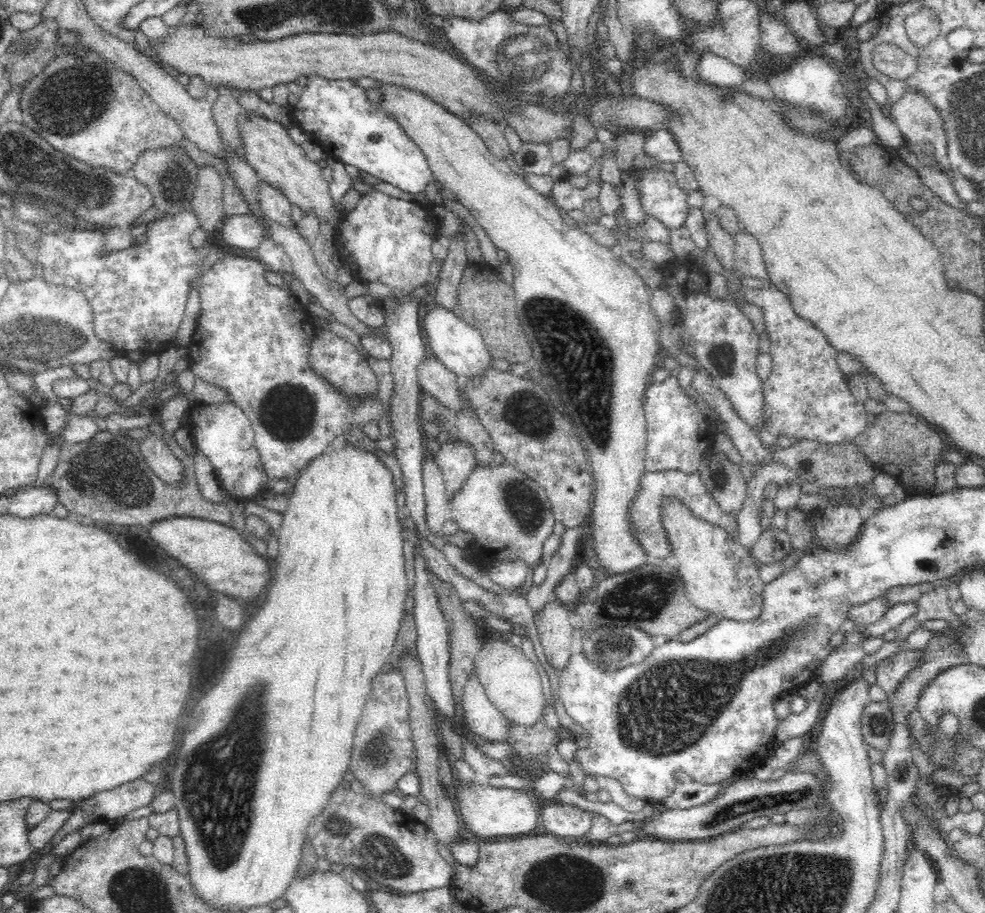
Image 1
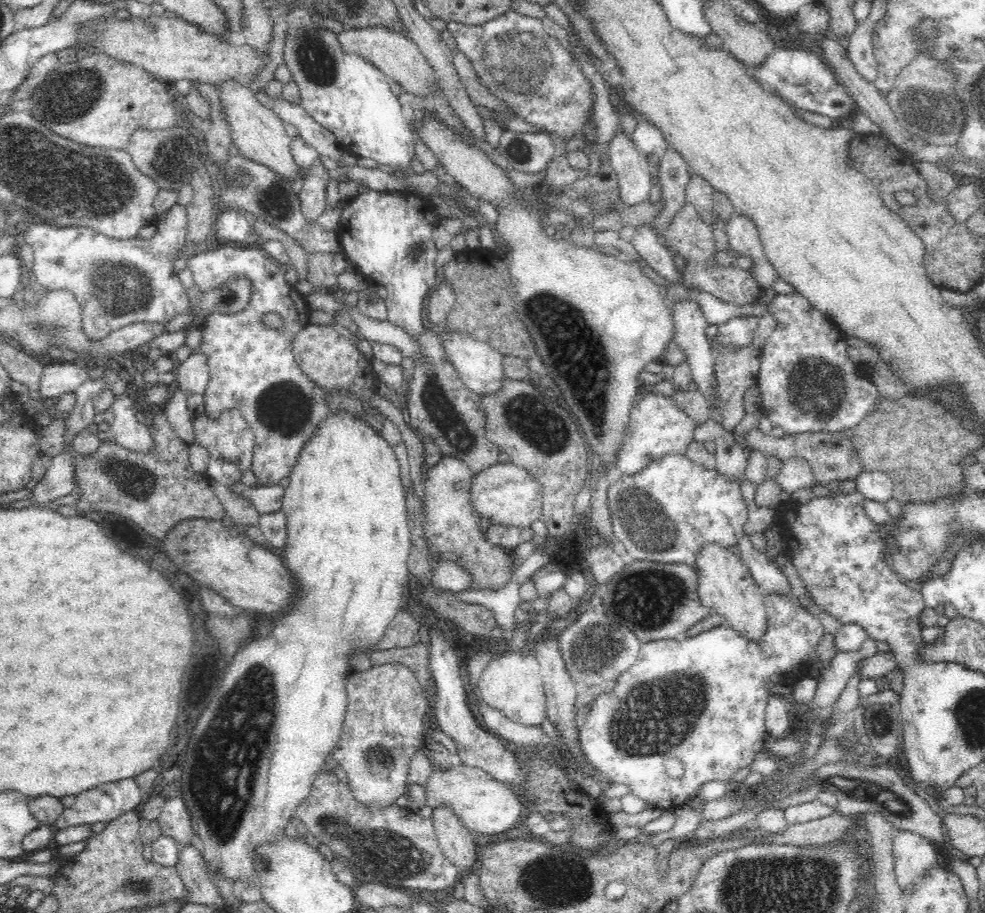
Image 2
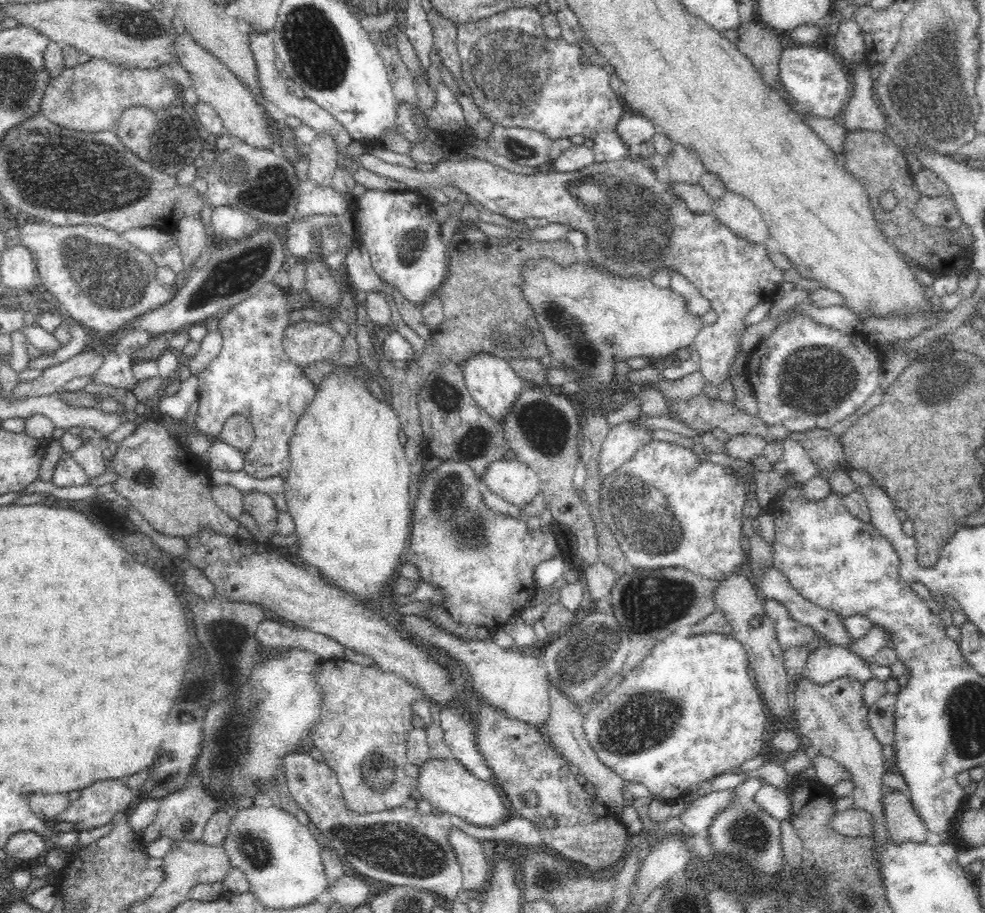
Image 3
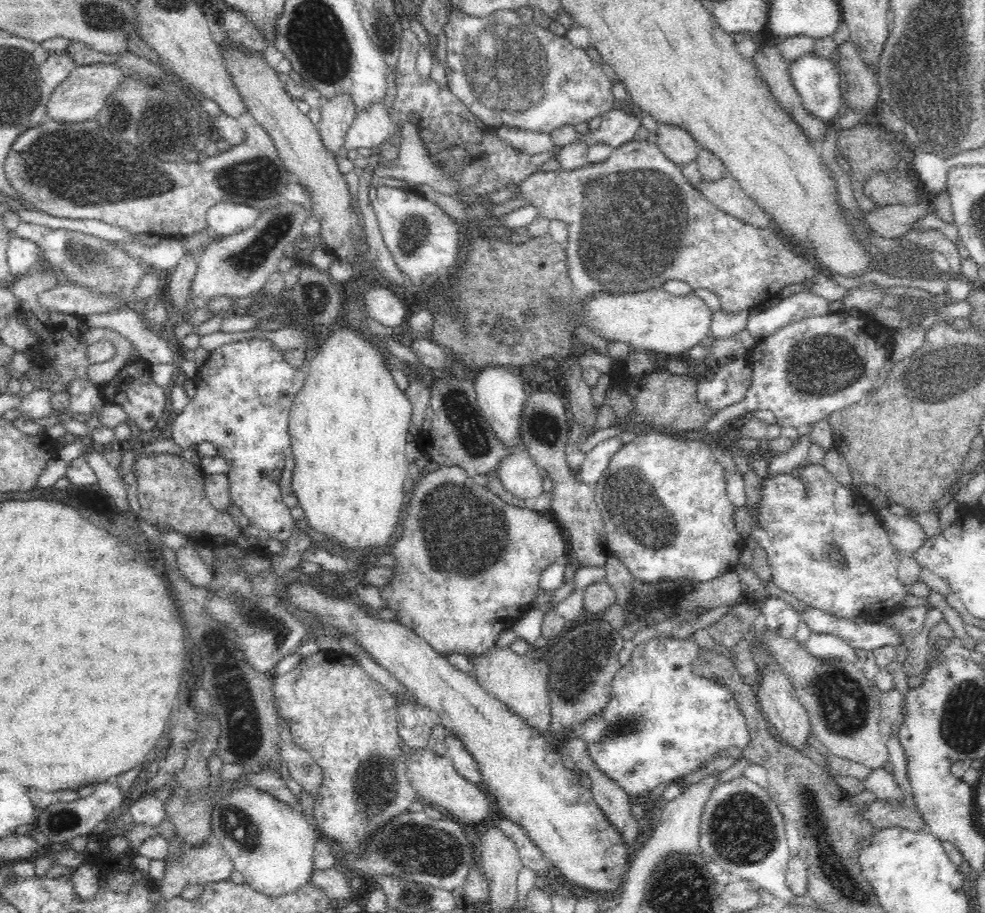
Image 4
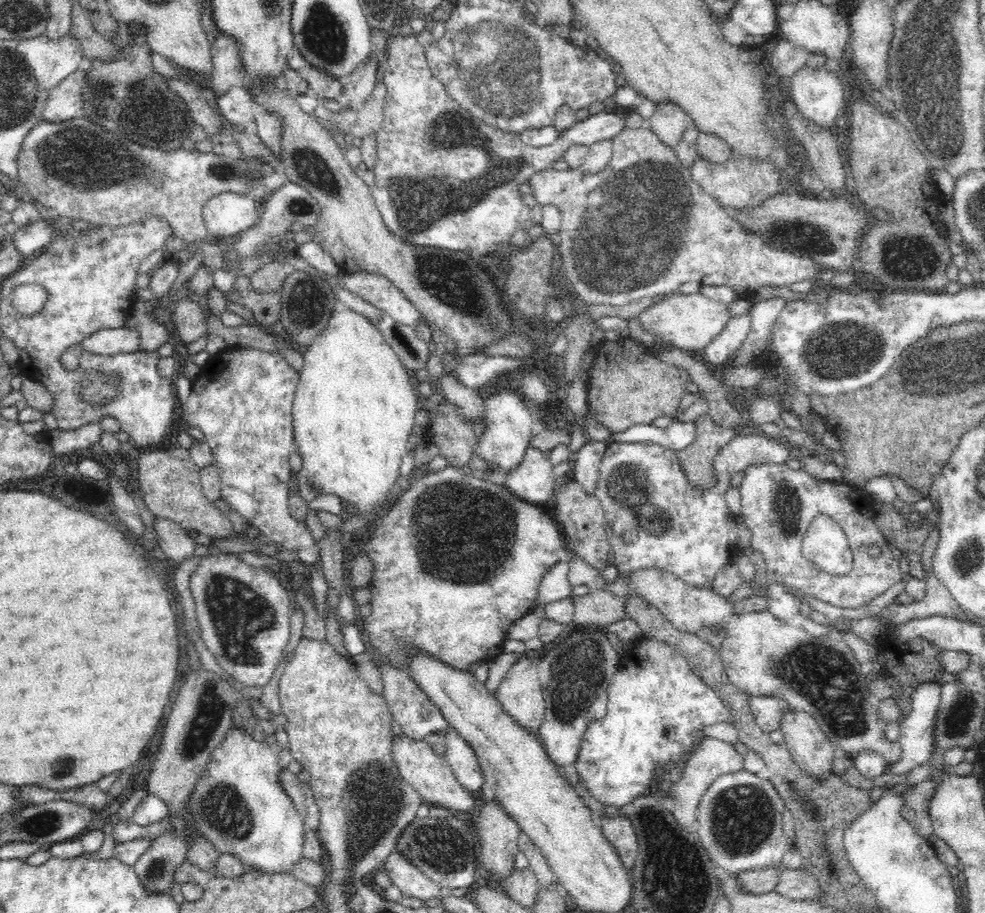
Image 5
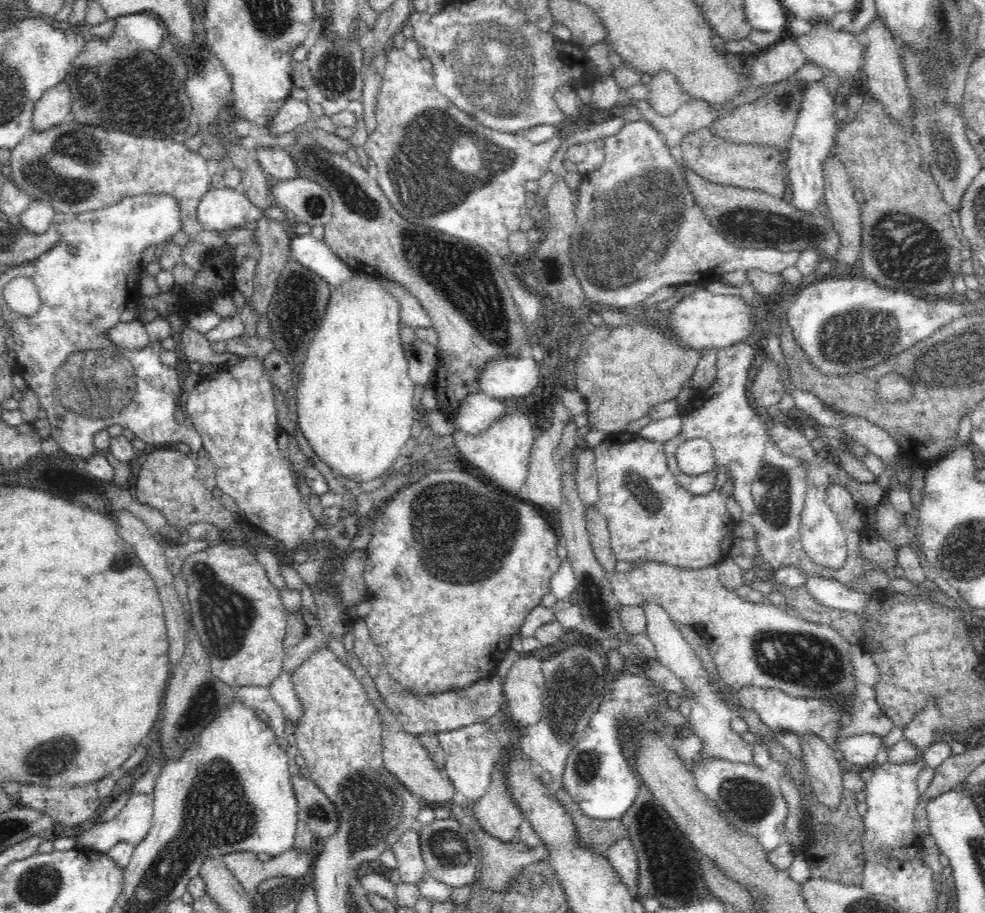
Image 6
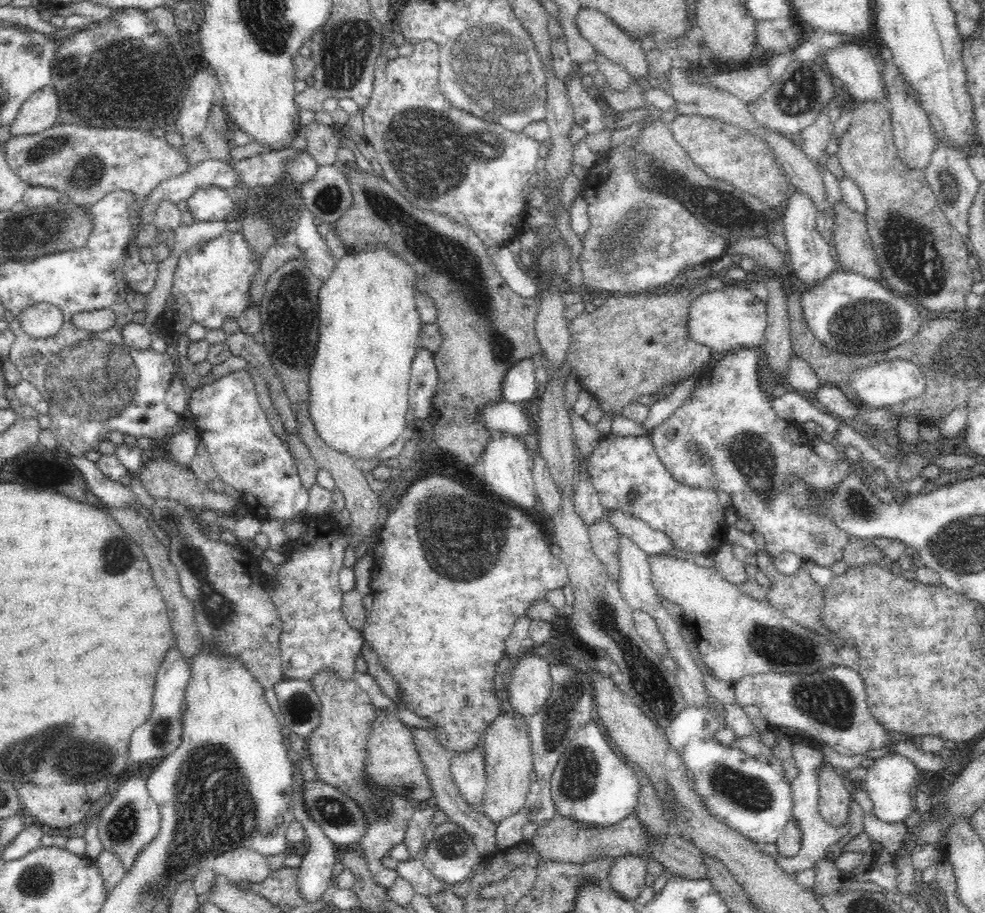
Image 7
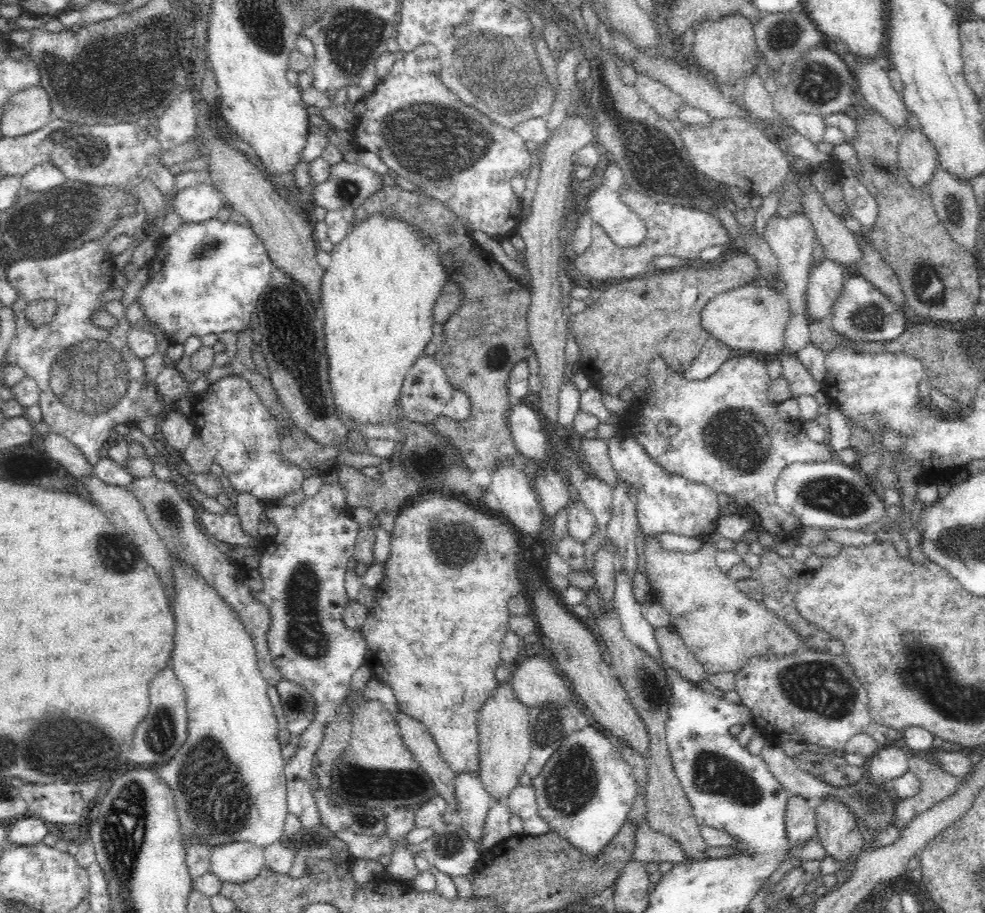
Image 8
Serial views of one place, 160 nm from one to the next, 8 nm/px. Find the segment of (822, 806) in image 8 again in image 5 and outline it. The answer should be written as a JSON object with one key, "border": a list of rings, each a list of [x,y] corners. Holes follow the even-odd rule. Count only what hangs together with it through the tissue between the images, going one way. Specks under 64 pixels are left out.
{"border":[[[788,708],[788,711],[782,716],[782,724],[780,724],[780,732],[784,735],[784,746],[792,755],[793,760],[806,772],[809,776],[817,778],[819,782],[826,780],[828,776],[833,774],[834,766],[834,749],[832,743],[828,741],[826,734],[822,732],[820,726],[814,718],[806,712],[797,712],[794,708]]]}

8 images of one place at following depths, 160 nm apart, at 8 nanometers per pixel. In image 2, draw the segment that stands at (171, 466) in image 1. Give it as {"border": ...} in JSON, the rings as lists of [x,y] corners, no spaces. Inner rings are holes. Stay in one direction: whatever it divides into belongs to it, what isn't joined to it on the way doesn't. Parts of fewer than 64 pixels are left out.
{"border":[[[124,393],[102,412],[102,421],[109,424],[110,439],[118,445],[138,452],[150,452],[154,446],[153,436],[144,422],[136,421],[135,413],[134,399]]]}

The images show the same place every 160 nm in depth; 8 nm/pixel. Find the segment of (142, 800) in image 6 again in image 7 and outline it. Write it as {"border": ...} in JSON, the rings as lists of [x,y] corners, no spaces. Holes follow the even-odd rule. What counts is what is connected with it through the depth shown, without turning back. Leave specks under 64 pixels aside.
{"border":[[[132,776],[118,788],[118,792],[111,796],[110,803],[99,813],[98,833],[103,848],[120,857],[124,863],[124,874],[133,865],[140,852],[156,840],[160,834],[160,811],[158,805],[150,796],[146,785],[146,776]]]}

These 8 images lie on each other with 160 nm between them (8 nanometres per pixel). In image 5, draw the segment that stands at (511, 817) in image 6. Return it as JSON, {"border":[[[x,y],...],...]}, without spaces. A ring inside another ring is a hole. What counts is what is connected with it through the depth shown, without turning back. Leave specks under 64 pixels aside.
{"border":[[[495,800],[484,801],[475,822],[478,830],[477,850],[480,873],[483,876],[491,872],[497,878],[508,878],[514,868],[514,858],[519,852],[519,837],[522,833],[518,823],[506,814],[500,804]]]}

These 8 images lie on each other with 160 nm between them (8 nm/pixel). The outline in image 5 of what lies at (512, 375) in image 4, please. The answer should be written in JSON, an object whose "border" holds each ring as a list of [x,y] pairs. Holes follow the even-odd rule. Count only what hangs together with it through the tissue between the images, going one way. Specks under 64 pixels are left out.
{"border":[[[502,388],[496,394],[485,398],[485,415],[482,419],[486,423],[486,430],[476,444],[476,455],[489,464],[497,464],[508,475],[509,470],[520,464],[526,449],[530,446],[529,442],[533,437],[532,427],[535,423],[530,410],[522,396],[516,394],[514,390]]]}

